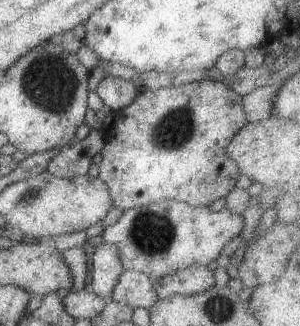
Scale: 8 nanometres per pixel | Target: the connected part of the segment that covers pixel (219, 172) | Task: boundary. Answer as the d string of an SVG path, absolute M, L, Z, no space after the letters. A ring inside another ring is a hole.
M202 80L181 85L171 85L165 88L154 89L154 91L141 91L138 92L136 99L122 108L122 111L115 111L113 113L111 126L103 131L105 137L105 145L100 151L102 154L102 161L99 164L98 178L102 179L108 186L113 205L119 207L124 212L127 209L138 207L138 205L148 205L148 203L158 203L165 199L170 201L181 201L186 205L192 207L209 207L209 205L217 199L225 198L232 189L235 188L237 177L241 175L238 171L238 165L230 163L228 159L228 151L226 147L230 145L230 141L239 129L242 129L248 121L246 121L246 114L242 111L242 96L232 91L228 86L222 82L215 80Z

